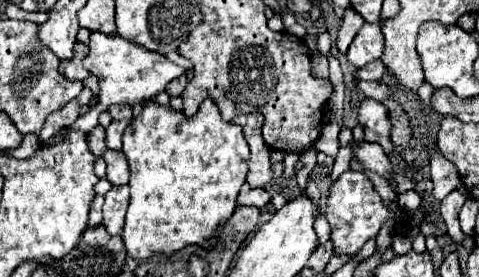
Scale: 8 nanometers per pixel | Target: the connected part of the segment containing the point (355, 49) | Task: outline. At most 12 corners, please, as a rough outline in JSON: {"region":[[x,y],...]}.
{"region":[[363,23],[349,45],[347,59],[355,67],[379,59],[383,33]]}

